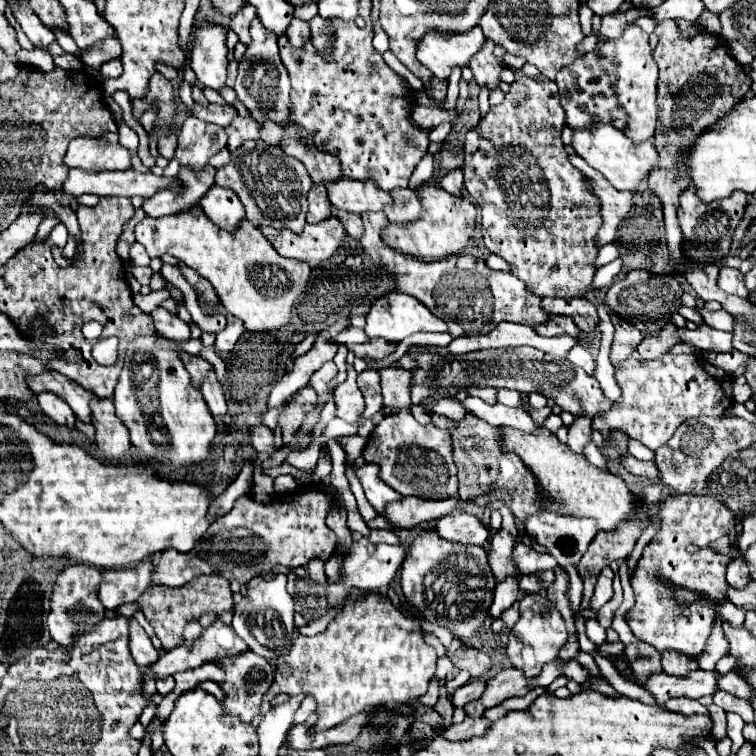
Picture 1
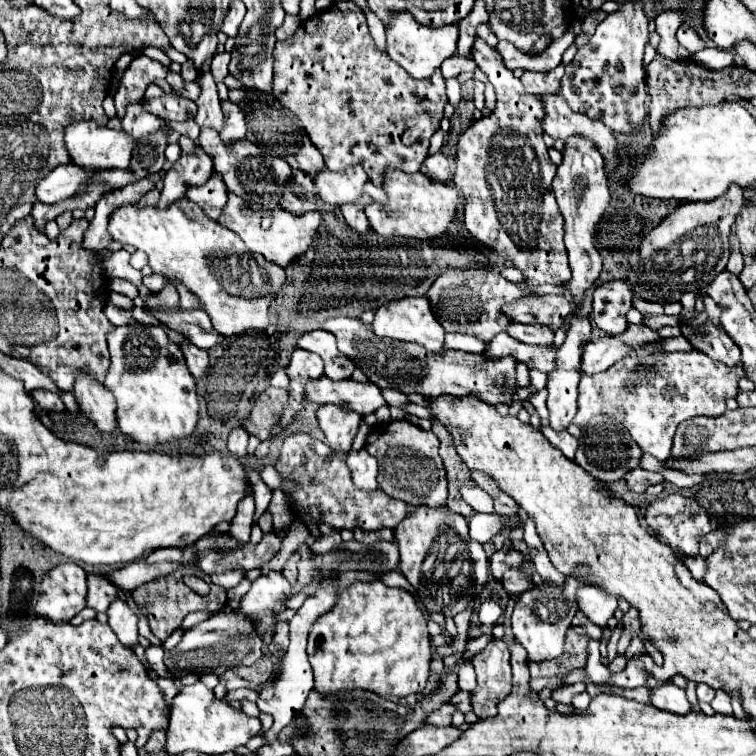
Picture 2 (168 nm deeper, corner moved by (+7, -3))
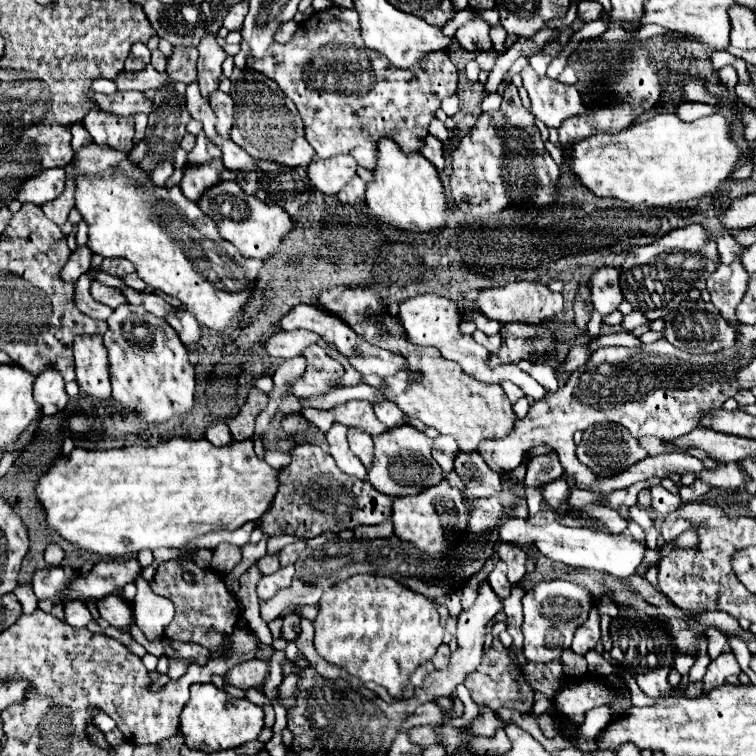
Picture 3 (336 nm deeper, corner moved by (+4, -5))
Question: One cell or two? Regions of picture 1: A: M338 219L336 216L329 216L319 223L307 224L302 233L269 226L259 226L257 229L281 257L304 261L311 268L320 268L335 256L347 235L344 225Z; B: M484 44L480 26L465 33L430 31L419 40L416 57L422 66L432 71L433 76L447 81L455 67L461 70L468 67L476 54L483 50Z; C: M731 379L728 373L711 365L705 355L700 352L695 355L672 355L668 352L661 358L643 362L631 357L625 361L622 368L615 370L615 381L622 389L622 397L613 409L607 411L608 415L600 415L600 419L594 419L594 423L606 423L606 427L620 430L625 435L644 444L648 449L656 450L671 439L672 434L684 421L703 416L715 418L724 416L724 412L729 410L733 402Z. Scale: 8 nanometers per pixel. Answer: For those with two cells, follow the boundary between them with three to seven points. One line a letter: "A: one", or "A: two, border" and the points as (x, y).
A: one
B: one
C: one

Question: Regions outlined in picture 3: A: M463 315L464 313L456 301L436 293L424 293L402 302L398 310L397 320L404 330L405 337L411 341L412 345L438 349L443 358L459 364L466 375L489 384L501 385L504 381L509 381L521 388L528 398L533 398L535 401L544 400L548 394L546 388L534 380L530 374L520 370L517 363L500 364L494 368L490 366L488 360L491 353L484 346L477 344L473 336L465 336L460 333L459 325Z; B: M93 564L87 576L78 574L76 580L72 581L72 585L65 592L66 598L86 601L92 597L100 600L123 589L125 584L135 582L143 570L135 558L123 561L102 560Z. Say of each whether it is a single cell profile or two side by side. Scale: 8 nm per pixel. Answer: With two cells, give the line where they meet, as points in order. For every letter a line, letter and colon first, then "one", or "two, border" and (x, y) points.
A: one
B: one

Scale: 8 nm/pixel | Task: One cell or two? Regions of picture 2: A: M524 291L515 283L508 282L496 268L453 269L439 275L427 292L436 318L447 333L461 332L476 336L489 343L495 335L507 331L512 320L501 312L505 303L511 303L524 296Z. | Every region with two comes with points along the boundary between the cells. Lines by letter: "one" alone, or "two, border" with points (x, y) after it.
A: one

